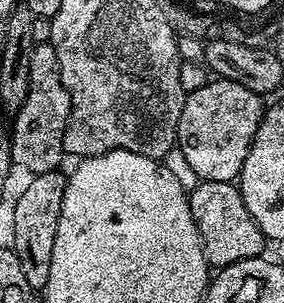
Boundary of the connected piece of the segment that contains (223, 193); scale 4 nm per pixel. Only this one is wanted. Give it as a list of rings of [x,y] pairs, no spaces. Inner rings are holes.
[[[199,180],[196,185],[196,188],[192,187],[189,192],[191,213],[193,214],[193,222],[197,226],[197,234],[201,234],[201,242],[208,265],[212,269],[218,270],[233,262],[241,262],[245,258],[263,256],[265,237],[262,230],[257,226],[257,222],[253,222],[253,214],[249,214],[238,187],[232,182],[213,182],[212,180]]]

